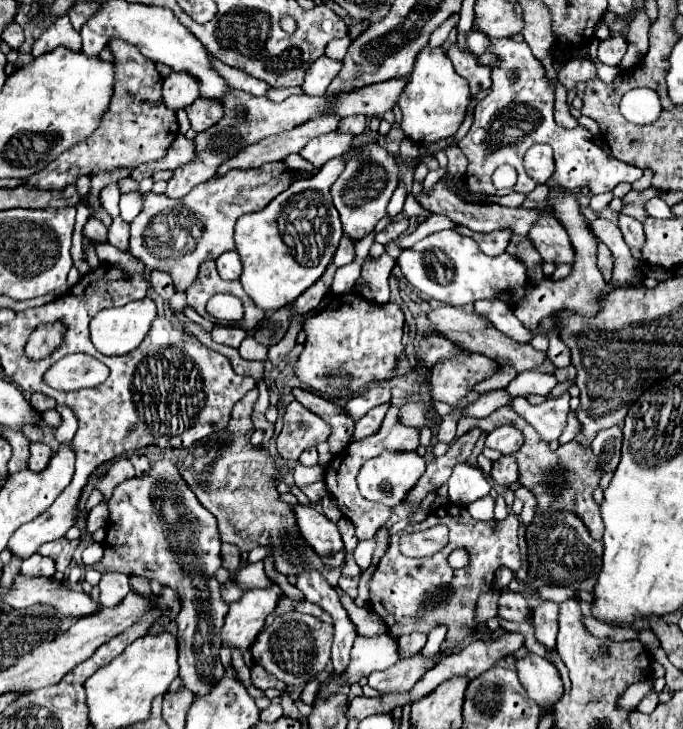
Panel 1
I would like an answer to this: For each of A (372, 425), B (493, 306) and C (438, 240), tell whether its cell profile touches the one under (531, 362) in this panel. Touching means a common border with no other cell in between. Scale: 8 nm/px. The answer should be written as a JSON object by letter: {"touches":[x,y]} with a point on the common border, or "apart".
{"A":"apart","B":{"touches":[501,330]},"C":{"touches":[453,305]}}

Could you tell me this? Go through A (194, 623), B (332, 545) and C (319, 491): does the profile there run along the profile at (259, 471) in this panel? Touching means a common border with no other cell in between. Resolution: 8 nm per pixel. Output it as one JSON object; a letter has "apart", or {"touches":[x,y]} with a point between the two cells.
{"A":{"touches":[199,501]},"B":{"touches":[301,534]},"C":"apart"}

